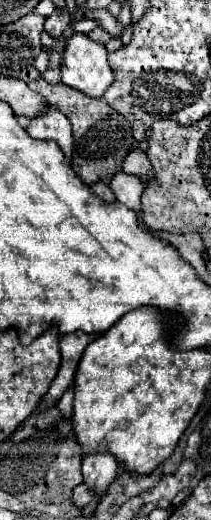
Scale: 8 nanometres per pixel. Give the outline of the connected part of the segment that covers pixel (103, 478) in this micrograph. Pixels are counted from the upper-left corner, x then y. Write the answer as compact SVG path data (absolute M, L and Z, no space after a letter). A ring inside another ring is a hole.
M110 453L86 455L82 459L84 485L88 485L88 489L92 489L92 493L100 493L100 497L108 495L108 489L110 489L112 481L116 479L116 473L118 473L118 467Z

